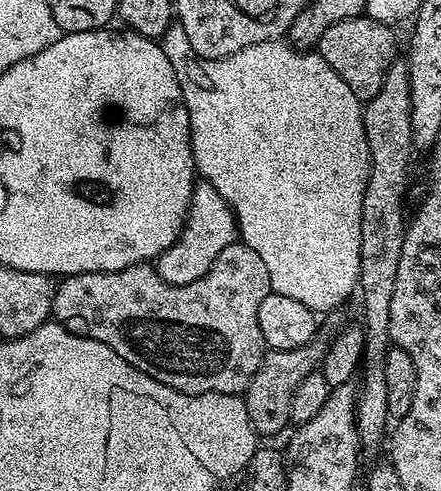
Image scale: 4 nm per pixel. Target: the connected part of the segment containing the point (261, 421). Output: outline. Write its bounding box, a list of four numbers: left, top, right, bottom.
[245,322,337,435]

